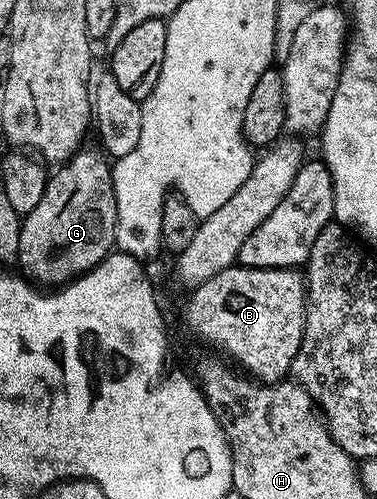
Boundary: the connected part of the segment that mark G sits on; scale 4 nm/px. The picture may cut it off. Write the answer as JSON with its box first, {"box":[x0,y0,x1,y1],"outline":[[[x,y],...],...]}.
{"box":[17,148,116,284],"outline":[[[87,148],[79,149],[78,153],[72,155],[70,161],[59,165],[58,170],[49,175],[46,187],[44,188],[44,196],[40,196],[40,204],[36,204],[36,208],[32,208],[32,212],[28,212],[22,220],[20,228],[20,248],[18,249],[17,265],[20,267],[21,273],[27,279],[33,280],[38,284],[46,284],[42,282],[58,282],[54,284],[65,284],[73,279],[79,278],[82,274],[86,274],[92,268],[96,268],[103,260],[109,256],[115,249],[116,243],[116,192],[114,191],[114,172],[111,163],[108,161],[107,155],[101,149],[86,150]]]}

